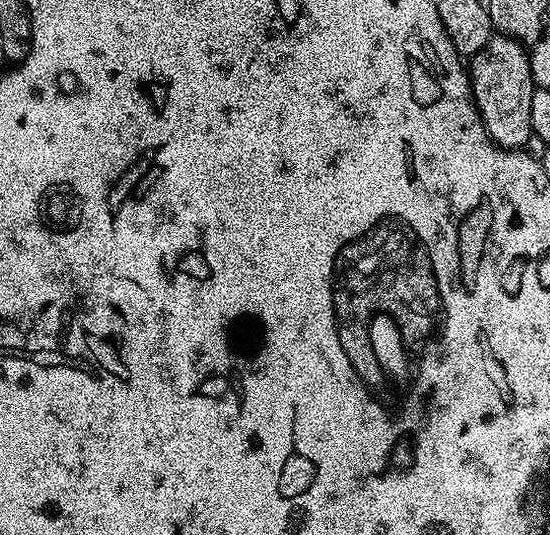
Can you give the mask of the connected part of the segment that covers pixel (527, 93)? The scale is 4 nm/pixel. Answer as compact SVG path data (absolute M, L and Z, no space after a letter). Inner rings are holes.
M494 33L492 38L468 59L469 86L489 138L504 150L521 150L534 137L531 124L531 102L534 92L530 51L506 34Z

